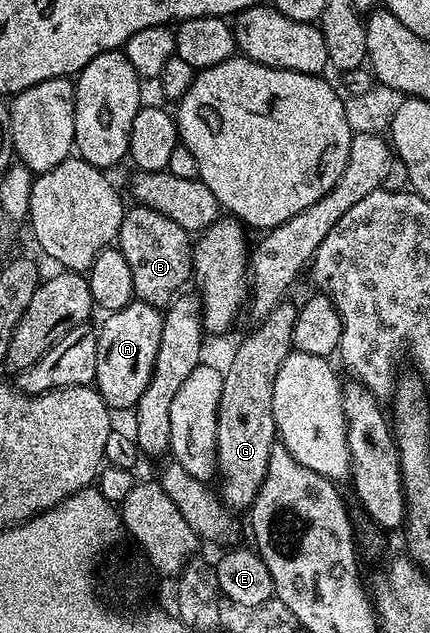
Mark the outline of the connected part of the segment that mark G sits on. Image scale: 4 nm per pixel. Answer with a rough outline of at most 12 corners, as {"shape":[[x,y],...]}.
{"shape":[[278,304],[223,372],[217,491],[250,509],[277,443],[273,382],[299,308]]}

